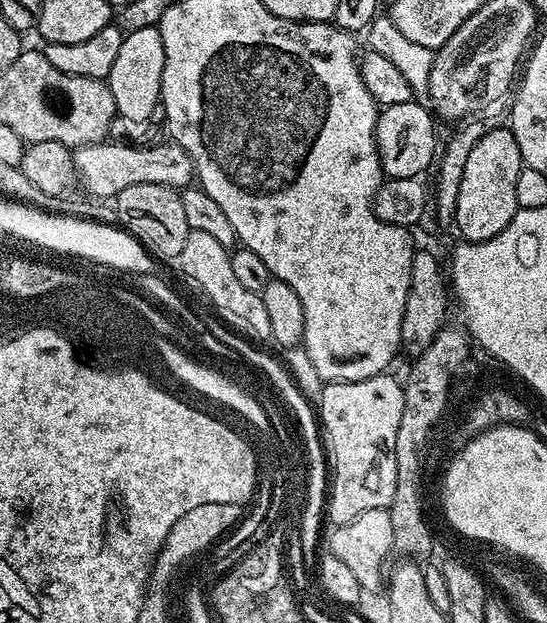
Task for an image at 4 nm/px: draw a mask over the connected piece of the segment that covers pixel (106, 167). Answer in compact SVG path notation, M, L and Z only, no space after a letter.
M165 139L162 145L119 145L123 143L98 143L83 145L72 150L73 170L82 190L86 189L93 199L115 199L127 187L139 183L159 183L169 185L172 189L182 190L192 186L195 181L193 160L183 147Z

